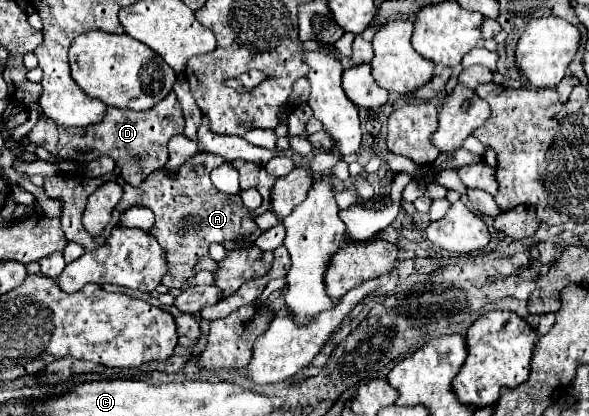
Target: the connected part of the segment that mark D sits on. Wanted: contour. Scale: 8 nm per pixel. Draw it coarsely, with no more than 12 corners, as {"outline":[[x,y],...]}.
{"outline":[[171,92],[145,112],[109,108],[91,128],[39,114],[33,144],[69,162],[111,156],[145,178],[183,134]]}

